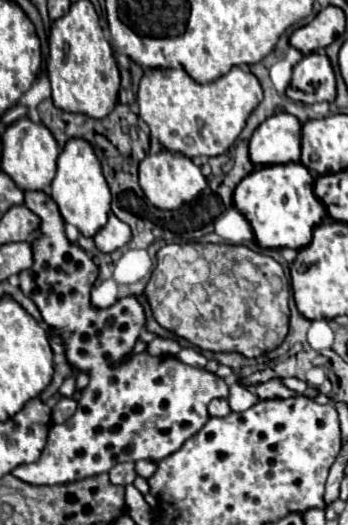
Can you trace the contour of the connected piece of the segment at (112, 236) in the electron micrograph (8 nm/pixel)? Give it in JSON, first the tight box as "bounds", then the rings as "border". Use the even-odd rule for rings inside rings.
{"bounds":[94,213,132,253],"border":[[[110,213],[106,227],[102,231],[98,231],[98,235],[94,237],[94,243],[102,253],[112,253],[112,251],[124,247],[130,239],[132,239],[130,227],[126,223],[122,223],[114,213]]]}

